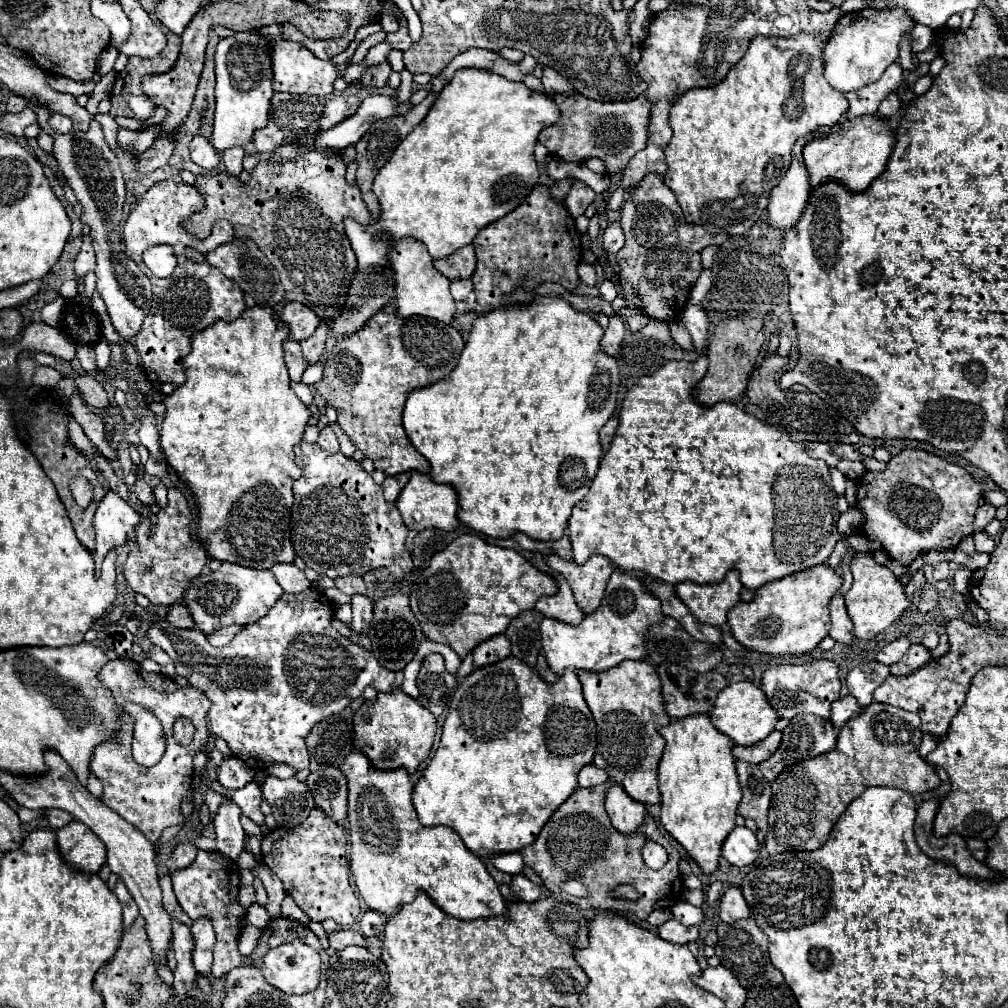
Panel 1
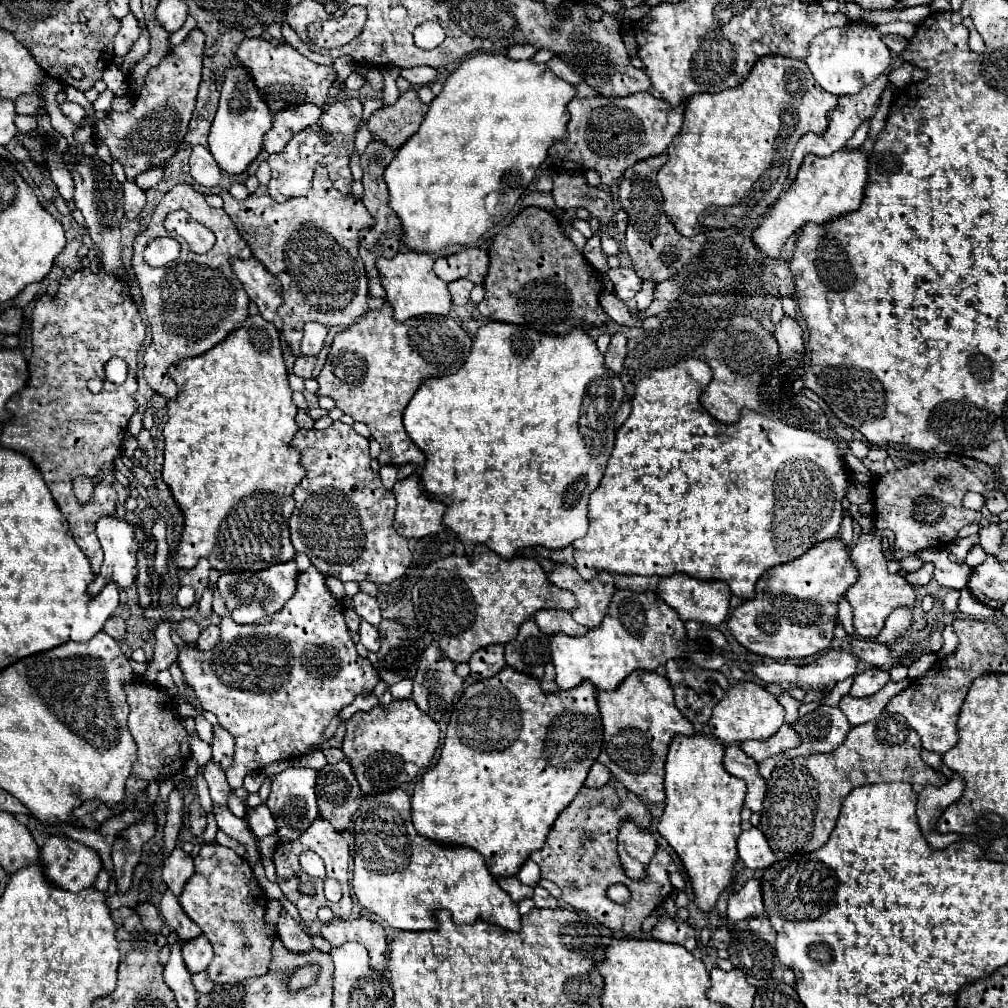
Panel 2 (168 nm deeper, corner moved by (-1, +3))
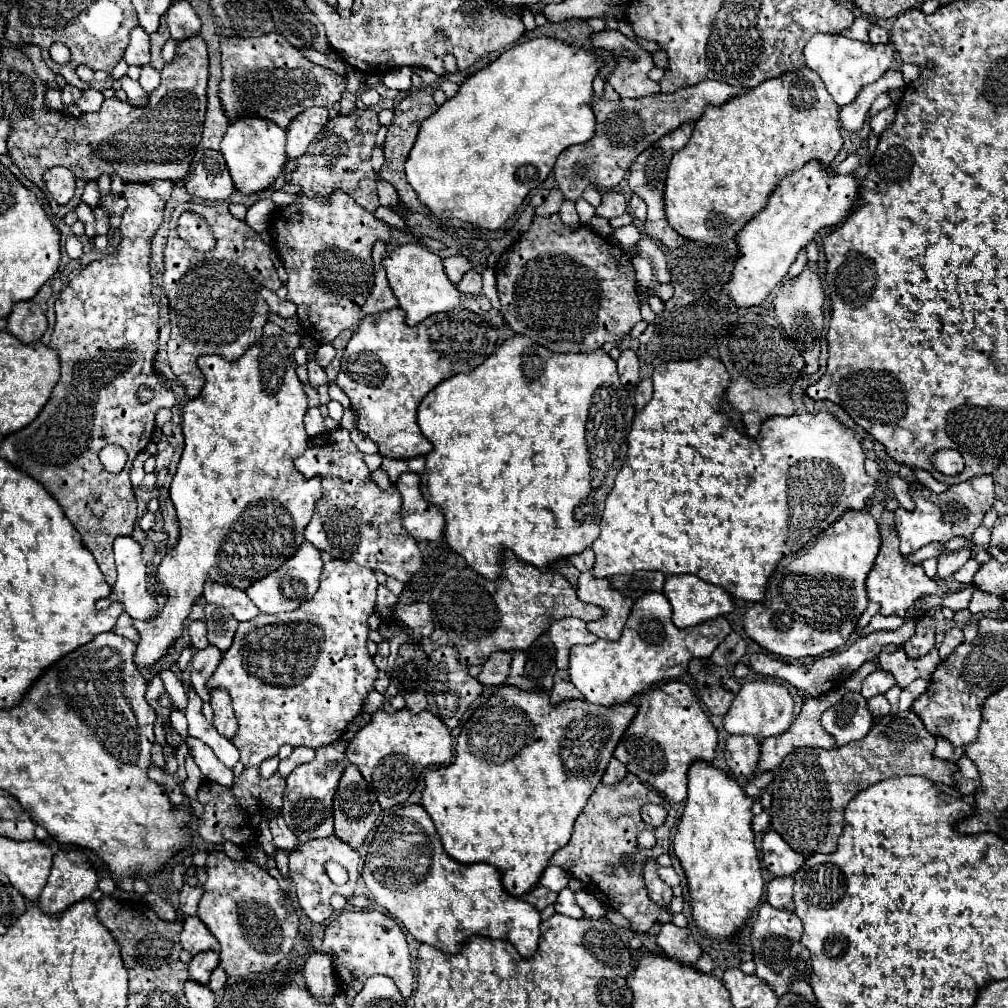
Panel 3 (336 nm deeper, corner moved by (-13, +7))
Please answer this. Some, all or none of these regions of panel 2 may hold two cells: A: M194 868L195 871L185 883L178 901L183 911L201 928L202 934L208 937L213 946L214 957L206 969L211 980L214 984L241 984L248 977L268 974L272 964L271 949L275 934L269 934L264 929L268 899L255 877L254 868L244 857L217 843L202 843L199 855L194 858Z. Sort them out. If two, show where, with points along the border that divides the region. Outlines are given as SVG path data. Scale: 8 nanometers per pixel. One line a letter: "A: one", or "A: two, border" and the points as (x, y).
A: one

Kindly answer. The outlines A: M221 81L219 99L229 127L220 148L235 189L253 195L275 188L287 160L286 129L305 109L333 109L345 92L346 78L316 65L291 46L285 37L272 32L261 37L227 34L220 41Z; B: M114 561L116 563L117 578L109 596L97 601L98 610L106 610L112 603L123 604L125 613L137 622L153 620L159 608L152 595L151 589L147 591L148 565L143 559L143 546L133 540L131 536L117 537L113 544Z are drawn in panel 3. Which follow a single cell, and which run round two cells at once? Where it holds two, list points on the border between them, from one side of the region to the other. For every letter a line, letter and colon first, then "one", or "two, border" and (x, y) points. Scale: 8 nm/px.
A: two, border (229, 124), (243, 116), (254, 115), (272, 120), (285, 130)
B: one

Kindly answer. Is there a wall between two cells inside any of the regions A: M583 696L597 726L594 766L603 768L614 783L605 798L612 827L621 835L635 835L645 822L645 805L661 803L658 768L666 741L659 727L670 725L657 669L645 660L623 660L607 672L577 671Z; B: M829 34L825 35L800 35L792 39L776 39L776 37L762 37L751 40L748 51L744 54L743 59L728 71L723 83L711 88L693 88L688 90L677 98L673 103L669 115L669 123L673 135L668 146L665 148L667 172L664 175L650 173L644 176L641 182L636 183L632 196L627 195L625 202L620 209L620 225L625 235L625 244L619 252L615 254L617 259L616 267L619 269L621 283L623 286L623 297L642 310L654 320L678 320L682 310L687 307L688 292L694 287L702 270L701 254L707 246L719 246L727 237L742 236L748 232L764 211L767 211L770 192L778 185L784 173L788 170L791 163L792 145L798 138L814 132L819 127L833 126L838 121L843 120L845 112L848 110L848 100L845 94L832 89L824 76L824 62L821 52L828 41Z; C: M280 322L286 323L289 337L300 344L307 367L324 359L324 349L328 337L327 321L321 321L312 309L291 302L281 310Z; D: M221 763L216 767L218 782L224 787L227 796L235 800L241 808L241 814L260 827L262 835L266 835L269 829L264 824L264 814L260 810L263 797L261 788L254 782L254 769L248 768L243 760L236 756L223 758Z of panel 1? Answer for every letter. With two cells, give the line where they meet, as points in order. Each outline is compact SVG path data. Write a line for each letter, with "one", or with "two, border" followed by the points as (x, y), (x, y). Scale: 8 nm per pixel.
A: two, border (614, 783), (616, 782), (625, 793), (644, 805)
B: two, border (663, 175), (663, 183), (675, 195), (676, 203), (688, 222), (698, 223), (727, 236)
C: two, border (321, 321), (306, 339), (301, 339), (298, 342)
D: two, border (253, 781), (239, 787), (226, 792)

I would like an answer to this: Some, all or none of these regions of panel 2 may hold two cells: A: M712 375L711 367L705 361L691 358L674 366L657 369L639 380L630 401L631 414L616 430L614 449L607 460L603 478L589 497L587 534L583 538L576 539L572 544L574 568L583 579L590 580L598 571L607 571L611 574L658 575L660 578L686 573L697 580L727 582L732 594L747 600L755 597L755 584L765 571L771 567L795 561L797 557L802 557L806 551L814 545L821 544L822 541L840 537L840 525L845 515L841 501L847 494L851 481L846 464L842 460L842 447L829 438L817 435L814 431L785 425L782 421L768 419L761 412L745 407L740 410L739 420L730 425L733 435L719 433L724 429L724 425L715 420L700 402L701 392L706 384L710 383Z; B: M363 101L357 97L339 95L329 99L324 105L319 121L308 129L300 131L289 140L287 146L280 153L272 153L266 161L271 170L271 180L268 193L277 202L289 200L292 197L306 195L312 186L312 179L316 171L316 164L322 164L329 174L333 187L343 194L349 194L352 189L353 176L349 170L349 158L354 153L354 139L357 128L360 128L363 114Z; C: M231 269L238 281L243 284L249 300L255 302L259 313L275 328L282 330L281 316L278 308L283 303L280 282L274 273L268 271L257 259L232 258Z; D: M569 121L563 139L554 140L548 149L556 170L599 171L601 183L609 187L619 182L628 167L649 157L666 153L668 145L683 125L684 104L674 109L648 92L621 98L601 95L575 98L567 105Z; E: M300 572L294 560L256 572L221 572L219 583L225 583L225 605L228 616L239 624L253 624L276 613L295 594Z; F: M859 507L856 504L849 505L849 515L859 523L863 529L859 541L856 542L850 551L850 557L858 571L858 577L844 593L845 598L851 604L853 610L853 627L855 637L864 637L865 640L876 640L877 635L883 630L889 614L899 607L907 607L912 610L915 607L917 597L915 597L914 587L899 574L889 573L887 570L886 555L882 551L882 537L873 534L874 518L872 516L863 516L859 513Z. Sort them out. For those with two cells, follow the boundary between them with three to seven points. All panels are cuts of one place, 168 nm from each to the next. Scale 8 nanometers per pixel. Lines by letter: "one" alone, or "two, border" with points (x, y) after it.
A: one
B: one
C: one
D: one
E: one
F: one

